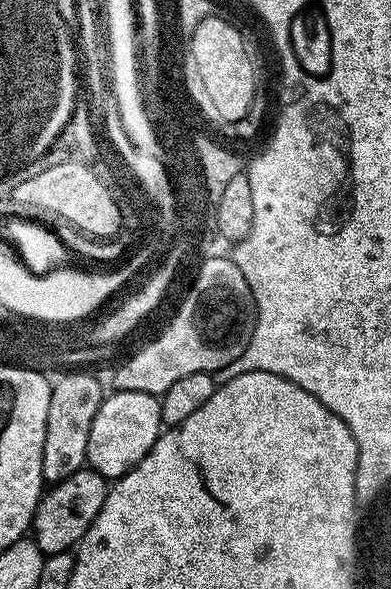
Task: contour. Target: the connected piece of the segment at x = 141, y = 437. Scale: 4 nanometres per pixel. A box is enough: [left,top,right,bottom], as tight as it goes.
[87,391,163,479]

